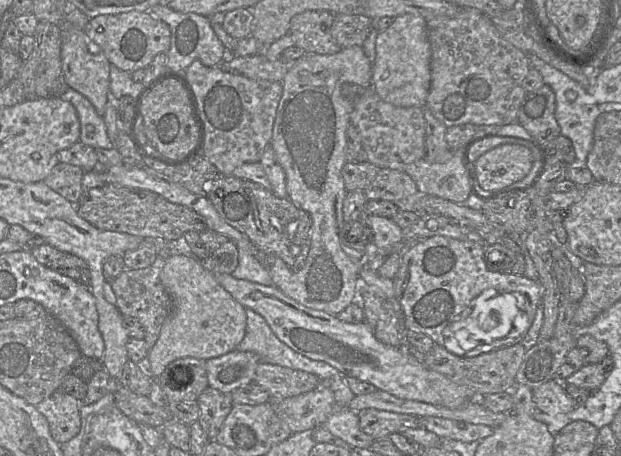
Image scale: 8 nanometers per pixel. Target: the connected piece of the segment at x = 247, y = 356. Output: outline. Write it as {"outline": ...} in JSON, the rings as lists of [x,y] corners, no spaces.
{"outline":[[[231,351],[206,361],[208,386],[223,393],[231,393],[254,381],[260,360],[252,352]]]}

